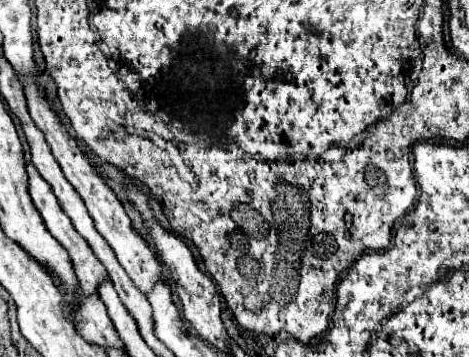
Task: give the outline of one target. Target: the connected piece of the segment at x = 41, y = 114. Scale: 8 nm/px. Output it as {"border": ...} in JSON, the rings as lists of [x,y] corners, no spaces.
{"border":[[[34,83],[26,87],[26,99],[28,99],[28,109],[30,109],[30,115],[36,123],[36,127],[44,133],[50,149],[52,149],[52,155],[56,157],[56,161],[60,163],[66,179],[70,181],[70,185],[80,193],[80,197],[84,199],[88,211],[90,211],[90,217],[94,219],[94,225],[98,229],[98,233],[108,241],[108,245],[114,249],[120,265],[124,267],[124,271],[130,275],[130,279],[136,283],[138,289],[142,291],[148,291],[152,287],[152,283],[156,283],[158,279],[164,279],[162,277],[162,267],[160,267],[160,261],[158,257],[154,255],[154,251],[148,247],[148,243],[132,229],[130,225],[130,219],[122,207],[122,203],[118,201],[118,197],[112,193],[112,189],[100,179],[100,175],[92,169],[92,165],[88,163],[88,159],[82,155],[82,149],[78,147],[76,139],[68,135],[68,131],[62,127],[60,119],[56,117],[56,113],[52,111],[46,95],[42,89],[38,89]]]}

